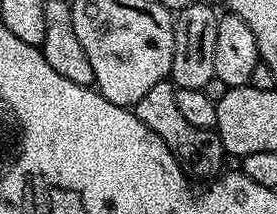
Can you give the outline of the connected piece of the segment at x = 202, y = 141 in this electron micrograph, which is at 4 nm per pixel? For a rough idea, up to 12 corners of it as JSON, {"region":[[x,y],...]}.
{"region":[[156,84],[132,109],[195,179],[228,155],[214,130],[184,120],[176,87]]}

